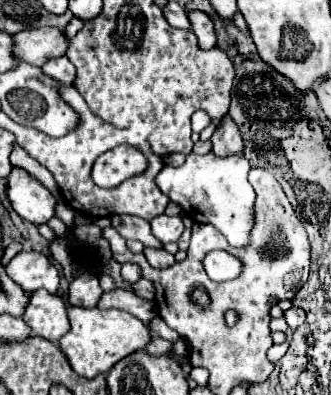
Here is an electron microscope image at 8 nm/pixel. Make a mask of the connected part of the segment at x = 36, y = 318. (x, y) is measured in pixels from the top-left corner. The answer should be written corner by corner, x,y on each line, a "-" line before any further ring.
44,289
30,293
24,321
28,323
32,335
44,337
52,343
58,343
58,339
70,331
66,303
58,295
46,293

